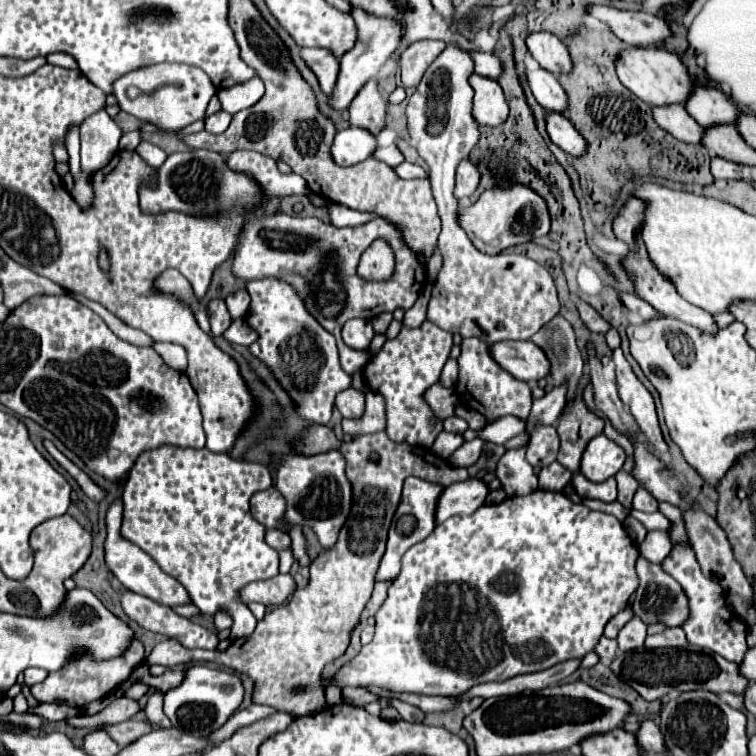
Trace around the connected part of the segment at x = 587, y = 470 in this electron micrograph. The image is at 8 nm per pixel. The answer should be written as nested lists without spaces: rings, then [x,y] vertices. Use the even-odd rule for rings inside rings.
[[[604,434],[590,440],[582,454],[580,474],[584,474],[592,482],[604,482],[614,476],[626,460],[624,450],[608,440]]]

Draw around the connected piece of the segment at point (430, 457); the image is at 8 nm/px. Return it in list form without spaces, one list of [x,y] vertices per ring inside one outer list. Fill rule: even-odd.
[[[310,424],[290,446],[302,456],[314,456],[330,450],[336,450],[344,456],[346,476],[354,494],[348,522],[342,526],[336,544],[312,560],[308,586],[296,590],[288,606],[268,612],[266,618],[258,622],[250,638],[246,638],[246,642],[238,640],[230,644],[226,652],[184,648],[184,664],[212,660],[230,666],[236,672],[248,674],[254,680],[252,700],[256,704],[288,710],[288,714],[296,718],[310,716],[326,708],[326,696],[324,690],[320,690],[322,670],[326,664],[334,662],[346,652],[350,632],[358,624],[358,618],[372,596],[374,574],[386,550],[388,528],[392,524],[396,506],[400,504],[404,480],[408,476],[418,476],[426,482],[446,488],[454,482],[468,480],[470,476],[466,468],[450,466],[440,456],[436,462],[436,454],[432,454],[432,450],[392,442],[384,432],[358,434],[352,438],[352,442],[338,442],[328,426]],[[372,452],[380,454],[378,462],[370,460]],[[304,684],[308,684],[308,690],[300,690],[300,694],[296,694],[296,686]]]

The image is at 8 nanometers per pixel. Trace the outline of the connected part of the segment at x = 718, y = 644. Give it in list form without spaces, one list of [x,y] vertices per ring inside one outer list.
[[[674,546],[670,556],[662,562],[662,568],[672,574],[672,578],[676,578],[680,582],[680,586],[684,588],[688,600],[690,600],[690,618],[684,622],[684,632],[690,644],[700,646],[700,648],[708,648],[720,656],[724,656],[730,662],[740,662],[748,650],[746,644],[746,624],[734,616],[734,612],[730,612],[728,604],[726,604],[726,596],[724,590],[720,588],[720,584],[708,580],[702,572],[700,566],[696,562],[696,556],[692,552],[690,546]]]

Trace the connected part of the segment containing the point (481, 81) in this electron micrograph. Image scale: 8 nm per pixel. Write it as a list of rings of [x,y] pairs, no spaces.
[[[472,74],[470,86],[474,86],[474,106],[472,116],[478,124],[498,126],[508,118],[508,104],[504,100],[504,92],[496,80],[488,80],[484,76]]]

